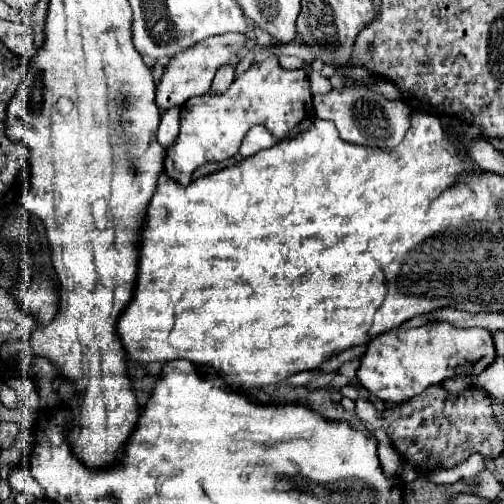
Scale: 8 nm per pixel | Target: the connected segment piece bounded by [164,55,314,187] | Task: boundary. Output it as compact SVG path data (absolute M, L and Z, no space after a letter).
M270 55L264 61L256 61L242 75L234 77L232 85L224 93L208 91L206 95L192 97L180 109L180 133L176 141L166 147L164 173L186 187L192 181L192 173L210 161L226 161L234 157L240 143L252 125L266 125L280 141L302 133L312 117L312 93L308 75L302 69L286 71L278 65L278 57Z

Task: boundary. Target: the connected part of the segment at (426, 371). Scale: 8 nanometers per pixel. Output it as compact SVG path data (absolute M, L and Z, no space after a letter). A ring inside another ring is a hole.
M430 323L418 329L392 329L390 333L384 333L380 337L376 337L374 341L370 341L366 353L360 359L360 385L370 391L370 395L386 401L386 403L394 403L400 405L408 399L412 399L414 395L422 393L426 387L430 385L440 385L446 379L464 373L464 367L470 367L472 375L482 373L488 365L492 365L492 361L496 359L496 349L494 349L494 341L492 341L492 333L484 331L484 329L458 329L450 323Z

